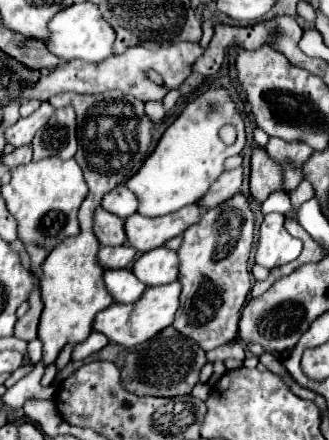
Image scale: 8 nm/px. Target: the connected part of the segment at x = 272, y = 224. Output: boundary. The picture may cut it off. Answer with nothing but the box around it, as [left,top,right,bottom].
[254,213,302,269]

